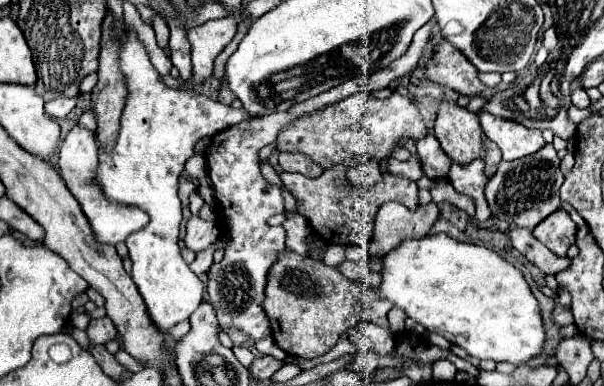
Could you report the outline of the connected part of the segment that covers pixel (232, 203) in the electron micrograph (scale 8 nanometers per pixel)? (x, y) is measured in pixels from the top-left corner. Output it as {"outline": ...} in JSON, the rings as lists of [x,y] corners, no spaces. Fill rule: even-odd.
{"outline":[[[431,19],[425,27],[421,27],[413,37],[413,43],[411,43],[407,55],[393,61],[389,67],[385,67],[377,73],[371,73],[371,75],[353,77],[317,97],[297,103],[293,109],[289,109],[285,113],[253,117],[249,121],[231,125],[229,129],[217,133],[211,139],[209,147],[205,151],[205,159],[207,159],[209,177],[215,185],[215,201],[217,201],[215,211],[221,217],[225,249],[223,249],[223,259],[219,263],[213,263],[211,269],[207,271],[207,275],[209,275],[207,293],[209,293],[209,303],[213,305],[217,319],[219,319],[219,333],[227,327],[233,327],[233,329],[243,331],[253,341],[259,341],[265,335],[271,335],[269,317],[265,315],[265,309],[263,309],[265,283],[267,283],[269,269],[277,261],[277,255],[285,249],[285,229],[283,229],[283,225],[271,227],[267,223],[267,219],[275,213],[285,211],[285,199],[283,199],[283,191],[279,187],[269,185],[263,179],[261,169],[259,169],[259,149],[275,143],[281,129],[287,127],[289,123],[297,121],[297,117],[301,117],[301,115],[309,115],[317,109],[333,105],[353,93],[379,91],[383,87],[389,87],[391,81],[411,75],[425,57],[431,29],[435,25],[437,25],[437,19]]]}

